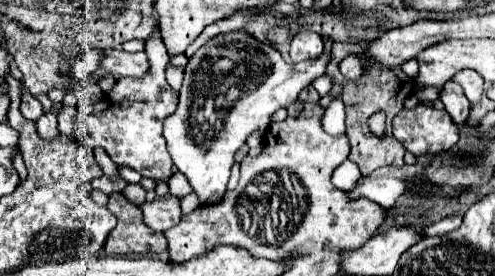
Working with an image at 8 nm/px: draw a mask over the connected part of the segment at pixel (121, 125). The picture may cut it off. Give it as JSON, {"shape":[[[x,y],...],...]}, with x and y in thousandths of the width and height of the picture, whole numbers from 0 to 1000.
{"shape":[[[315,116],[299,159],[295,196],[303,217],[303,275],[287,290],[238,283],[222,333],[210,333],[202,362],[182,370],[162,348],[162,319],[149,326],[158,348],[154,384],[154,500],[158,522],[190,543],[206,536],[238,601],[259,601],[283,623],[291,645],[339,659],[347,638],[347,580],[335,543],[335,507],[327,493],[331,428],[339,428],[360,384],[360,341],[343,319],[331,283],[331,254],[339,239],[339,181],[323,145],[323,116]]]}

